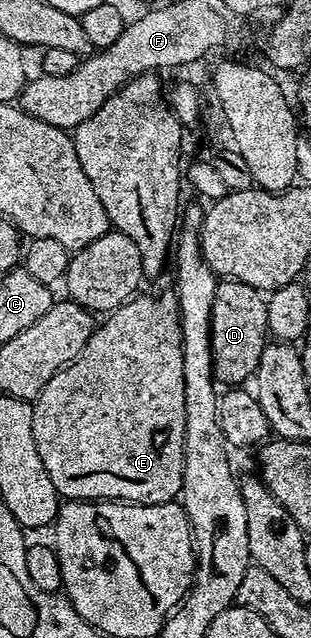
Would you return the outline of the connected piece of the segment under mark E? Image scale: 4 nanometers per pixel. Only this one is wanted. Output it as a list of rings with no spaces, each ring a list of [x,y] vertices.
[[[172,293],[165,294],[162,298],[156,298],[153,294],[143,294],[130,298],[116,310],[108,311],[104,315],[105,323],[102,326],[100,323],[94,329],[93,335],[81,349],[81,355],[68,366],[58,370],[55,376],[51,376],[51,380],[47,380],[47,384],[32,403],[35,448],[39,452],[39,460],[43,460],[43,468],[51,484],[62,499],[135,502],[142,506],[150,506],[156,502],[170,501],[178,493],[181,481],[181,448],[185,444],[181,317],[177,312],[176,297]]]

